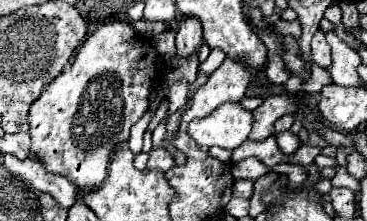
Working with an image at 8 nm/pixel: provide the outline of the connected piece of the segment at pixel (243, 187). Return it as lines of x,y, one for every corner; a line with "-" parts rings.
236,180
234,188
232,188
232,196
250,200
250,196
252,196
252,182
250,180

